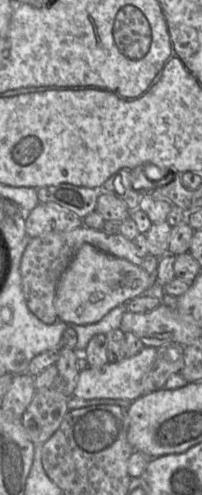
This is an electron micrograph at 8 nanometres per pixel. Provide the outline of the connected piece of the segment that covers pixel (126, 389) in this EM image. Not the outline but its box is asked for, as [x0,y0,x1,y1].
[73,346,157,401]

